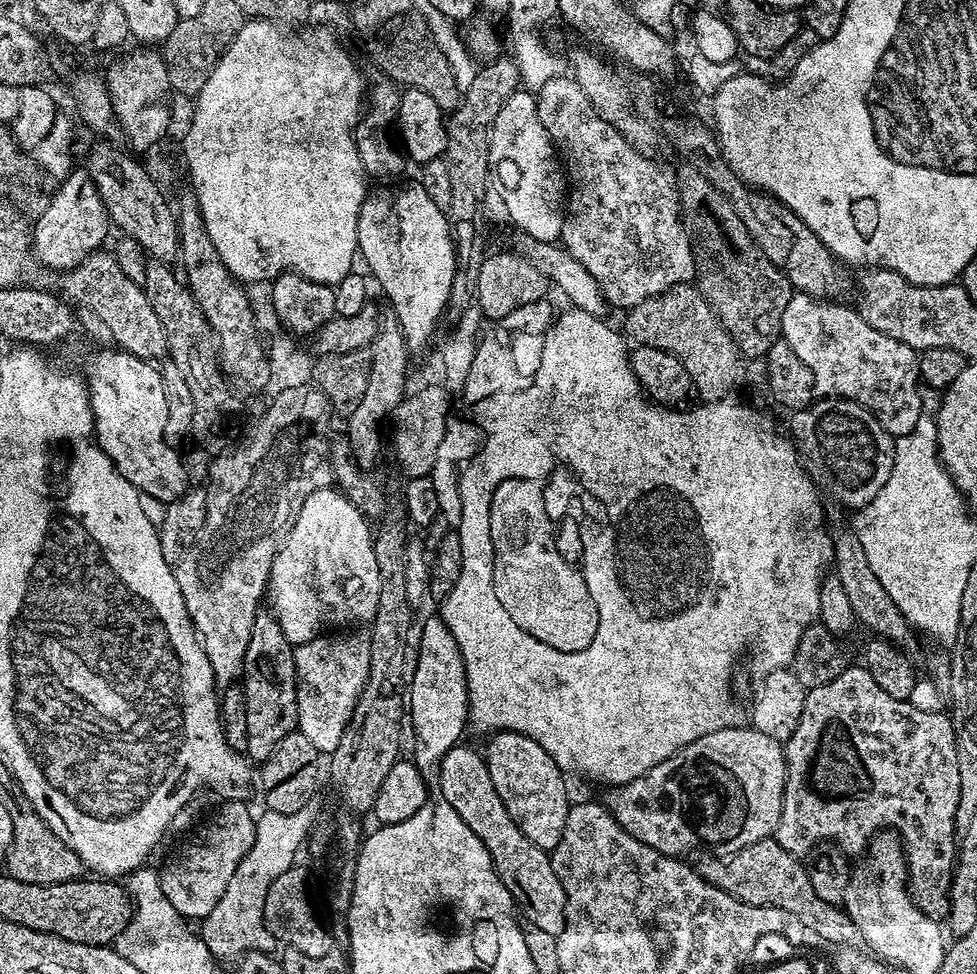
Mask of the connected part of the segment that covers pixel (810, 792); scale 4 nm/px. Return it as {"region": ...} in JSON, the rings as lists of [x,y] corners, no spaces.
{"region":[[[849,666],[834,682],[805,691],[798,726],[794,726],[794,734],[784,744],[784,761],[788,777],[784,783],[782,814],[774,833],[782,849],[804,858],[819,840],[833,840],[842,851],[860,854],[877,832],[895,830],[904,843],[913,902],[931,920],[945,919],[958,847],[956,815],[960,793],[951,715],[918,710],[908,700],[892,698],[874,682],[864,666]]]}

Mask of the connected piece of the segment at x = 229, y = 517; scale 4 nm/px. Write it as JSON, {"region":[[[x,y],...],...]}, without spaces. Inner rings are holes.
{"region":[[[312,384],[286,388],[277,391],[275,394],[277,395],[276,401],[269,406],[268,413],[265,414],[264,421],[260,424],[260,433],[245,448],[240,448],[237,452],[234,452],[235,450],[228,450],[221,455],[217,455],[211,461],[213,462],[212,469],[208,472],[208,484],[206,483],[208,513],[204,523],[203,536],[197,539],[196,543],[185,551],[184,557],[181,560],[177,560],[174,565],[178,590],[182,590],[182,598],[186,602],[188,617],[192,620],[192,625],[196,627],[196,635],[200,637],[200,644],[204,647],[204,653],[210,658],[210,666],[214,670],[214,678],[217,685],[220,686],[227,686],[241,679],[244,671],[244,659],[246,658],[246,646],[250,646],[250,634],[254,630],[254,618],[262,608],[260,599],[265,599],[266,596],[268,579],[274,566],[274,558],[278,558],[278,550],[282,550],[282,546],[286,542],[286,538],[290,534],[298,514],[302,510],[302,502],[306,502],[306,498],[310,498],[310,494],[314,494],[314,490],[327,488],[334,480],[329,453],[326,451],[326,440],[323,440],[320,436],[312,436],[315,432],[324,432],[328,428],[330,405],[327,398],[323,396],[319,388]]]}

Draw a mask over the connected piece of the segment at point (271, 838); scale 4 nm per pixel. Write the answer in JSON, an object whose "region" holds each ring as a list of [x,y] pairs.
{"region":[[[311,807],[298,810],[298,814],[278,814],[267,810],[261,811],[261,816],[258,816],[255,821],[256,840],[253,842],[252,849],[242,858],[239,866],[234,870],[229,884],[226,886],[225,893],[222,894],[222,898],[219,899],[218,904],[210,912],[209,916],[202,920],[198,928],[199,936],[205,940],[206,946],[217,958],[224,958],[224,956],[239,958],[246,952],[271,953],[273,951],[272,947],[277,947],[278,941],[273,938],[272,931],[268,929],[268,924],[264,921],[266,894],[270,890],[274,878],[278,878],[278,874],[282,874],[287,868],[291,868],[297,863],[296,851],[299,848],[301,851],[305,847],[314,827],[312,811]]]}

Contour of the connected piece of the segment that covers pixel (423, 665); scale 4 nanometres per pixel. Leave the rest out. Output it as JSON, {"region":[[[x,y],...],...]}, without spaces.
{"region":[[[433,615],[421,623],[418,656],[414,658],[408,684],[408,720],[416,740],[411,753],[413,764],[418,767],[426,782],[430,804],[446,804],[441,792],[442,758],[459,745],[460,736],[468,726],[468,680],[464,659],[453,634],[446,627],[443,617]]]}

